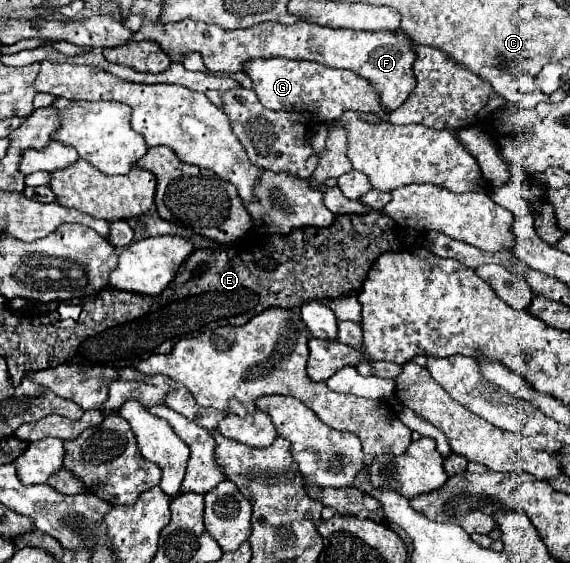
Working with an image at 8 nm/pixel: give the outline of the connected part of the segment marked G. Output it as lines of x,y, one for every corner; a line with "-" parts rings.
255,58
245,62
243,72
253,80
253,90
261,100
261,104
271,110
309,112
319,116
321,122
337,120
343,114
343,110
373,112
377,116
389,114
389,108
381,106
373,84
351,70
335,70
317,62
303,62
303,60

